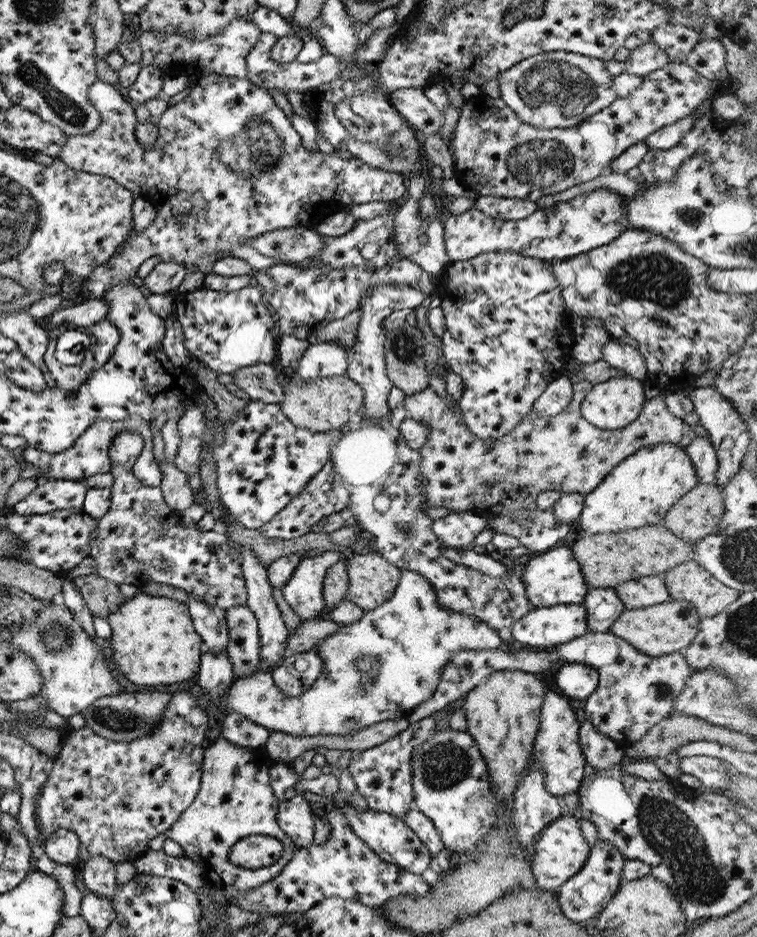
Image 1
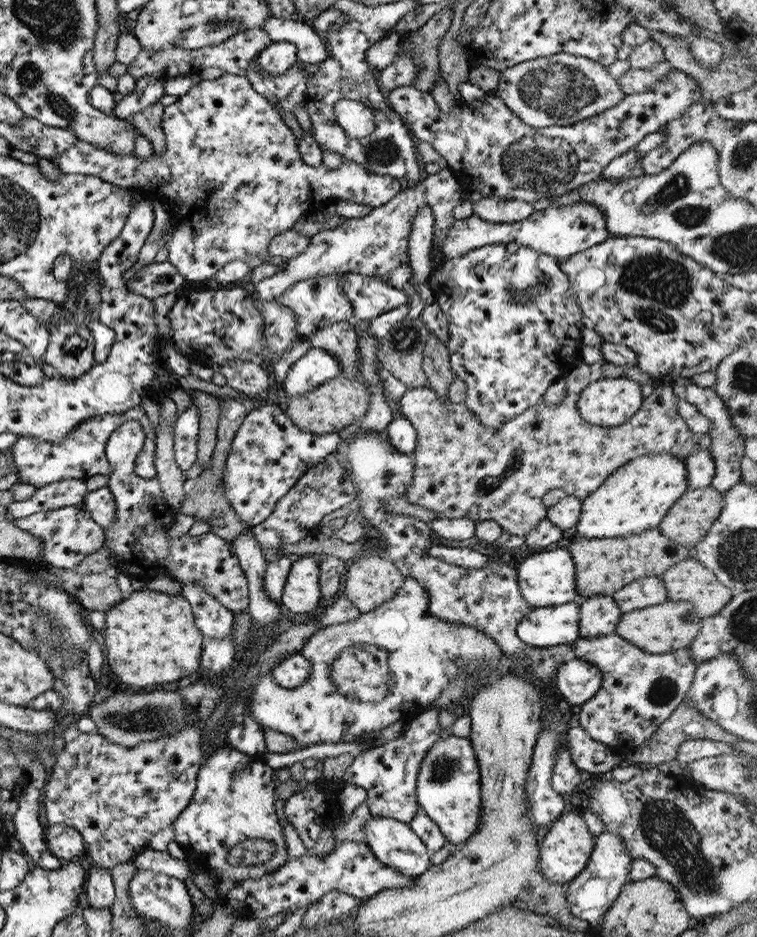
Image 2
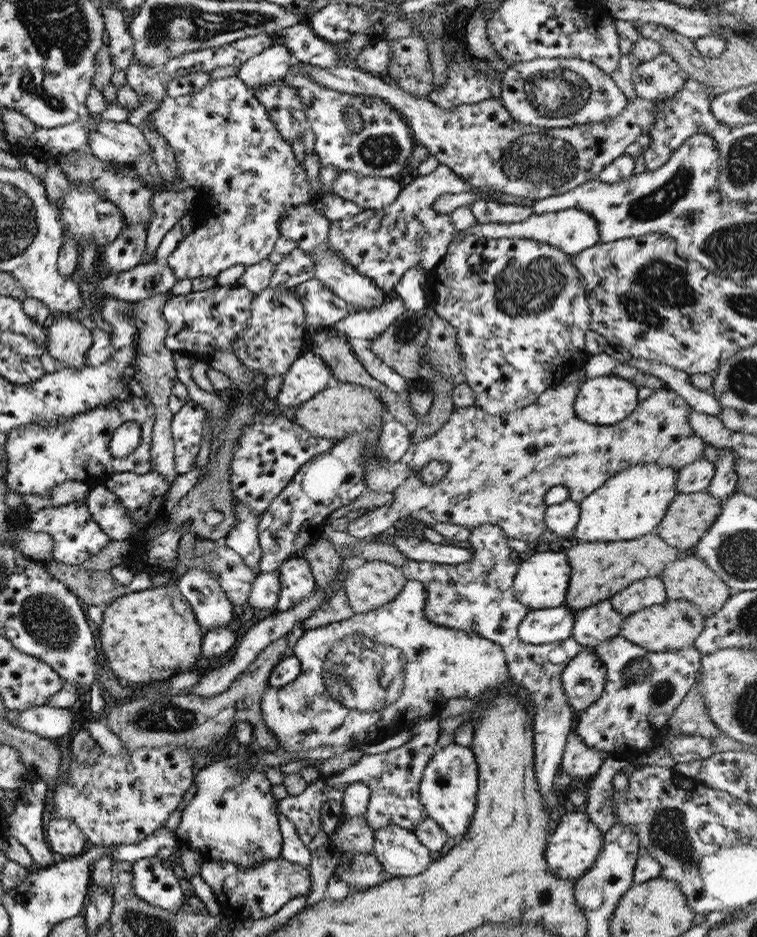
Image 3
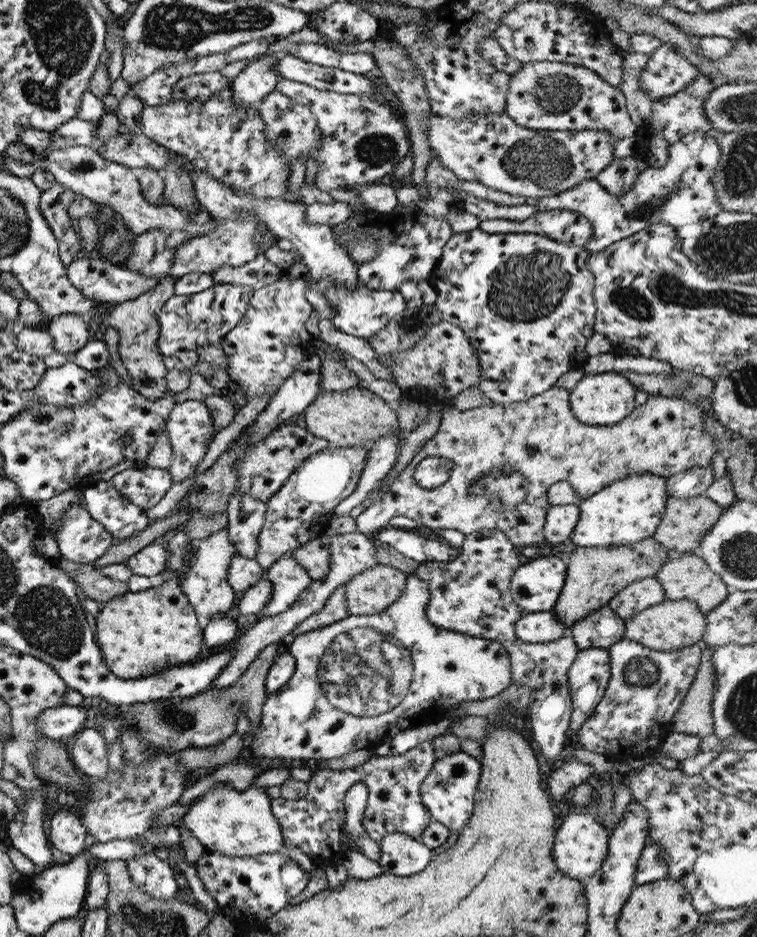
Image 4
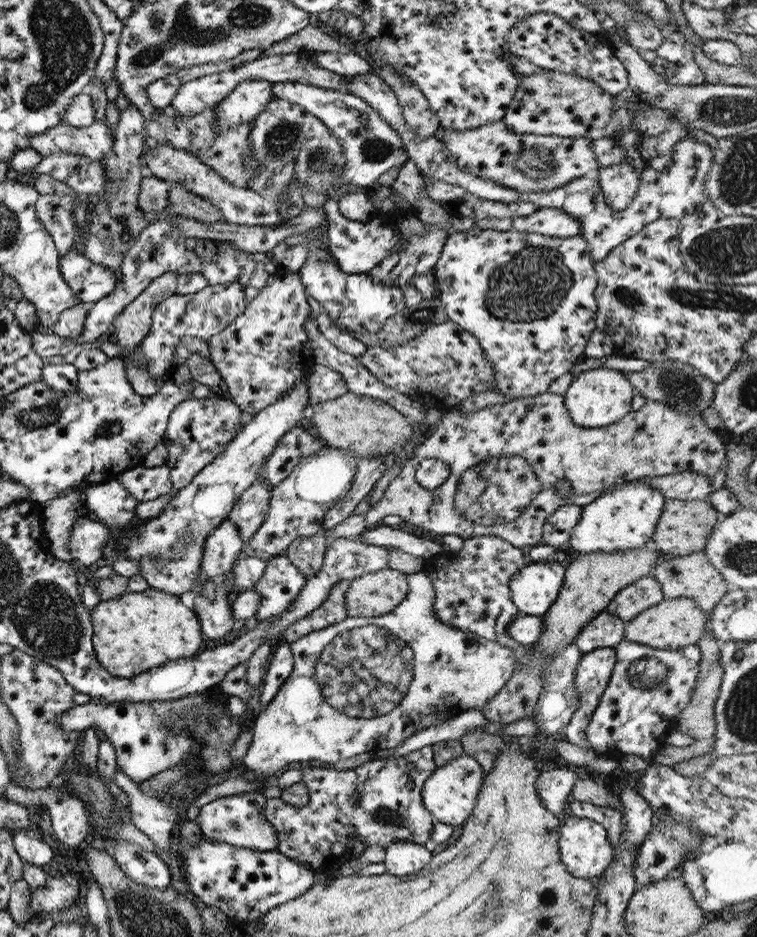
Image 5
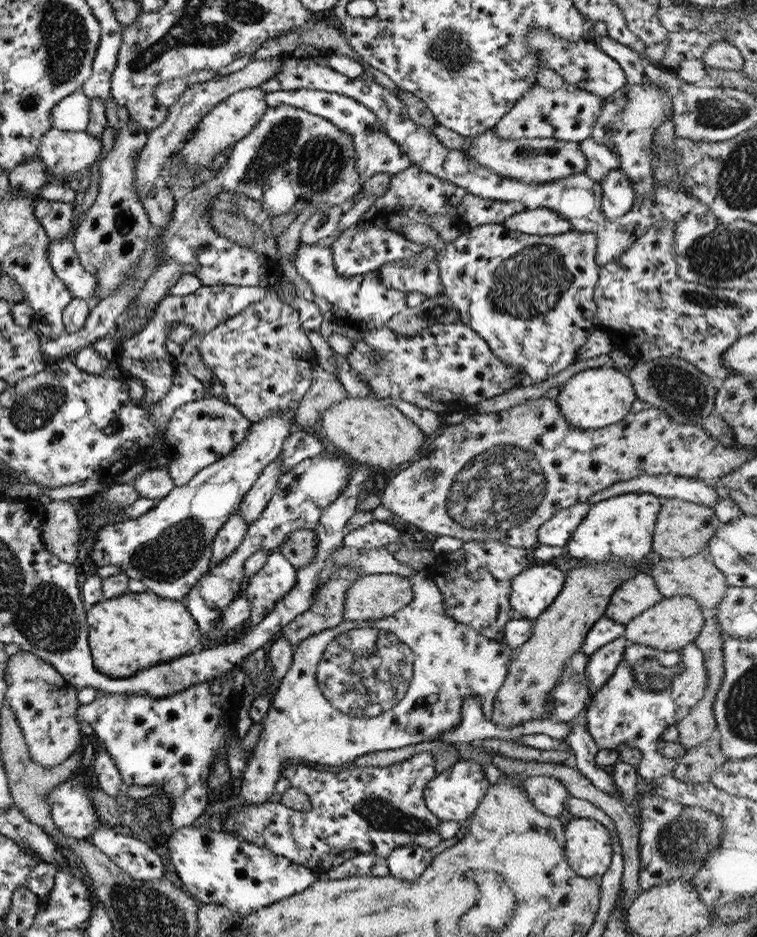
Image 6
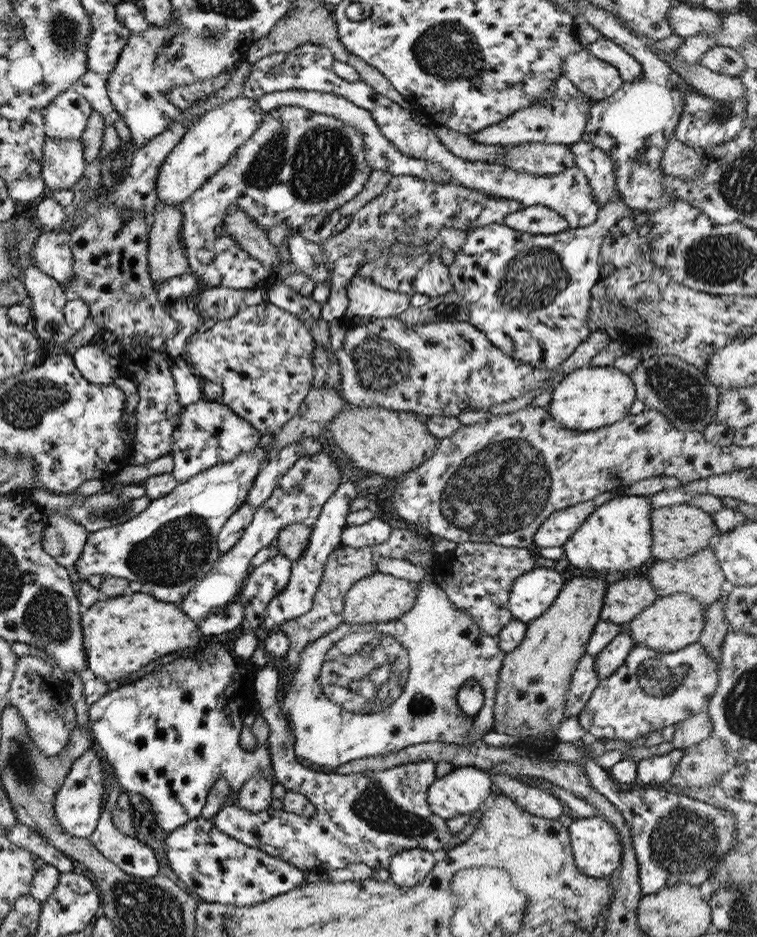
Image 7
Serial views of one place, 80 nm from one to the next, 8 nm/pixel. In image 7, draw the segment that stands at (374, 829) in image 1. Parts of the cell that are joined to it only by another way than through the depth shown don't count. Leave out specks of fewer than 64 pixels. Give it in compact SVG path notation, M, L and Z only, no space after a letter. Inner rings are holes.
M412 848L396 852L389 861L387 871L390 882L399 888L419 885L433 868L431 852Z

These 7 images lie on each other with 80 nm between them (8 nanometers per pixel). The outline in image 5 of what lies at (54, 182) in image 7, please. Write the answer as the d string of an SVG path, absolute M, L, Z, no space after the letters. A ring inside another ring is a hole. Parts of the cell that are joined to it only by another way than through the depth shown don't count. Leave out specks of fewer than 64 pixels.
M94 120L85 127L72 127L61 122L45 132L32 134L29 147L42 157L61 151L89 160L100 160L110 150L113 140L111 133L113 131L109 131L104 120Z

